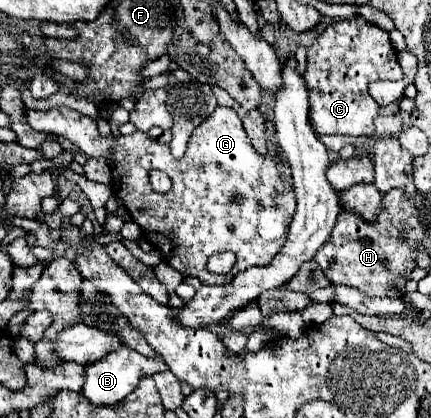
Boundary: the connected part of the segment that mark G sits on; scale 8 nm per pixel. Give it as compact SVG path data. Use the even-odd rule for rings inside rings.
M54 107L50 111L26 111L30 125L38 131L62 135L70 139L78 149L82 149L88 157L104 157L112 169L112 189L124 201L124 207L132 215L132 219L140 225L142 235L164 255L166 263L178 269L182 275L198 277L206 285L222 285L228 283L238 271L244 271L252 265L268 265L272 257L282 249L286 241L288 227L294 217L294 189L290 183L290 169L286 159L278 161L266 159L258 155L246 137L240 117L230 107L216 107L210 117L206 117L194 131L188 143L188 149L182 159L174 159L170 155L168 145L160 145L152 141L146 133L136 131L128 137L100 137L96 121L88 115L82 115L68 107ZM160 169L172 179L172 189L168 193L156 193L150 187L148 171ZM218 251L232 251L236 255L236 263L226 277L218 277L216 273L206 271L208 257Z

